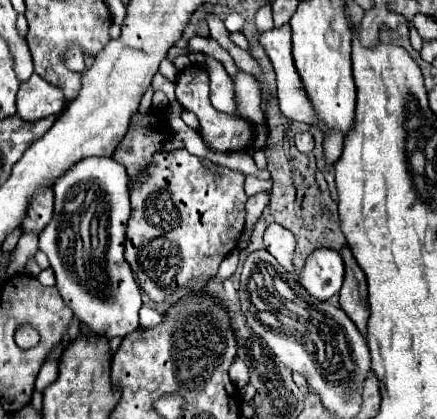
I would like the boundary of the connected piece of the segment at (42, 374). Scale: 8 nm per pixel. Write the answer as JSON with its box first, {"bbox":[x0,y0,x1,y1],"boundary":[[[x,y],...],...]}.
{"bbox":[35,345,61,391],"boundary":[[[61,345],[53,349],[51,359],[45,361],[45,365],[41,367],[41,371],[37,375],[37,381],[35,381],[37,391],[43,391],[45,387],[49,387],[57,379],[57,359],[59,359],[59,355],[61,355]]]}

